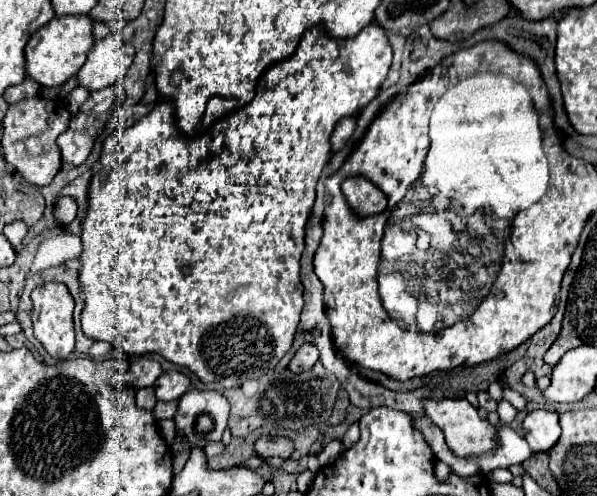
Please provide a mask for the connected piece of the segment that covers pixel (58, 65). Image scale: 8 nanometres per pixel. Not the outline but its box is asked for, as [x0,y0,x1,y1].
[26,16,92,86]

